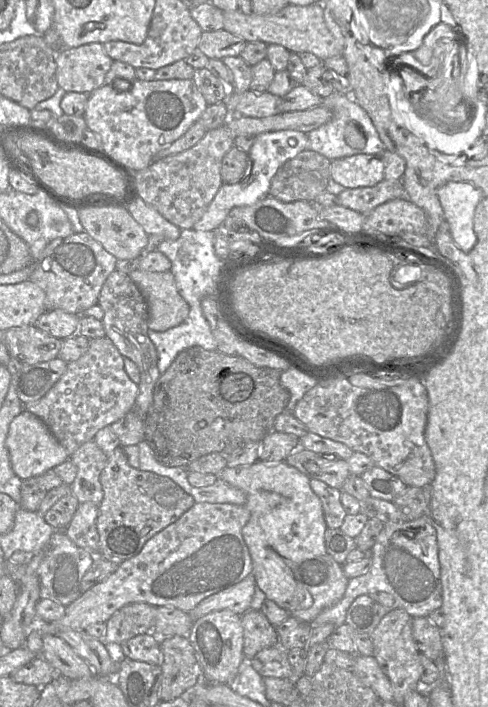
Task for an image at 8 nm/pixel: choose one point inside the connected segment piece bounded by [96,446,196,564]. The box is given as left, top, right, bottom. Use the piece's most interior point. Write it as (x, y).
(136, 505)

